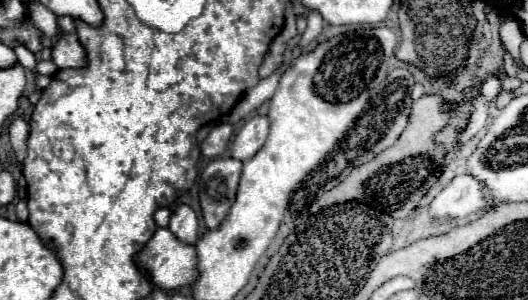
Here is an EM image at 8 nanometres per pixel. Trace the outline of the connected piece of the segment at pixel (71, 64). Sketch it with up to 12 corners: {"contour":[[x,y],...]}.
{"contour":[[62,34],[52,48],[58,68],[86,68],[76,34]]}

